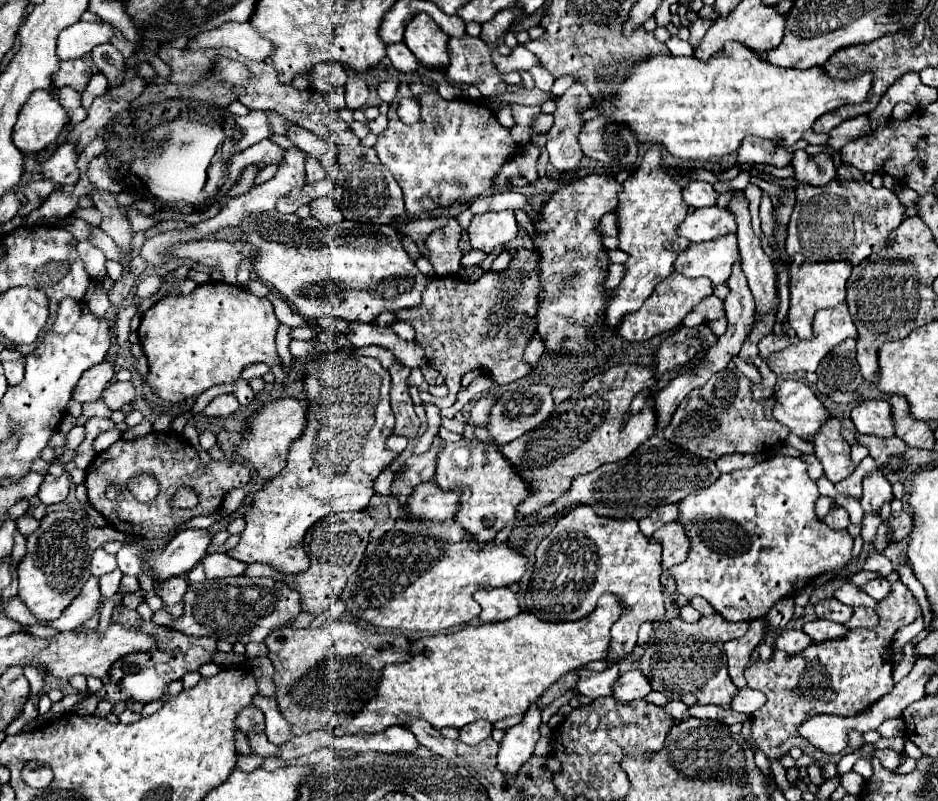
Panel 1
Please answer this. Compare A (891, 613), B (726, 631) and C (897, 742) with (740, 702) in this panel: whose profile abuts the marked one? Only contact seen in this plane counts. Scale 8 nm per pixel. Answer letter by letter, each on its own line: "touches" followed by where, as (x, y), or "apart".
A: touches (759, 691)
B: touches (733, 698)
C: apart

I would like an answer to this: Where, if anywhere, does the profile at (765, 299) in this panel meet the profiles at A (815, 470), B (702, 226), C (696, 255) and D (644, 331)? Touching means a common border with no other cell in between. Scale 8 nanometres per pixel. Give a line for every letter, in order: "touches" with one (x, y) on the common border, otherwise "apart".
A: apart
B: touches (735, 217)
C: touches (738, 247)
D: apart

